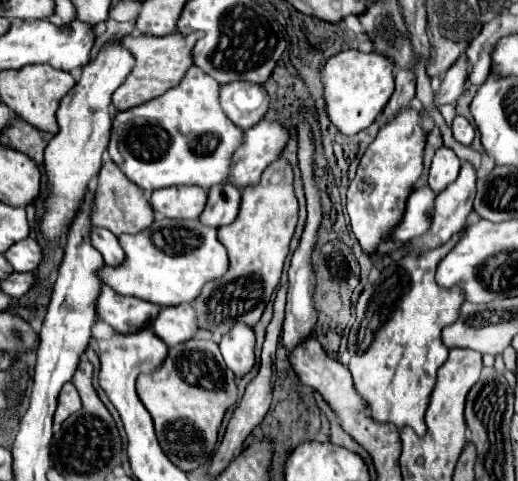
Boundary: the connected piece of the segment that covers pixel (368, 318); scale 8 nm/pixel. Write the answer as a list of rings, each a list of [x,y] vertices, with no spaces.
[[[462,231],[450,243],[426,251],[420,259],[404,255],[400,261],[382,269],[370,301],[356,305],[356,323],[348,337],[354,387],[366,399],[372,419],[394,423],[398,429],[410,425],[420,437],[426,433],[424,413],[436,385],[436,373],[448,359],[448,347],[442,343],[440,333],[458,319],[460,305],[464,303],[462,291],[438,287],[434,271],[442,257],[458,243],[460,235]]]

